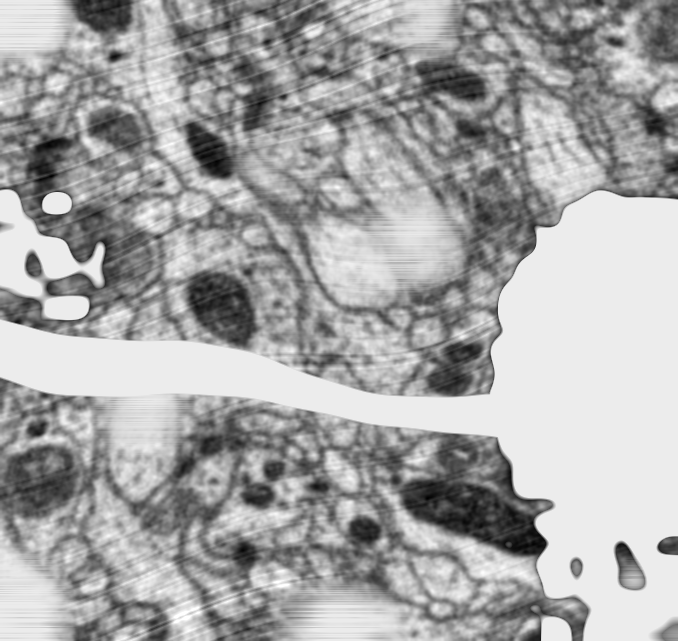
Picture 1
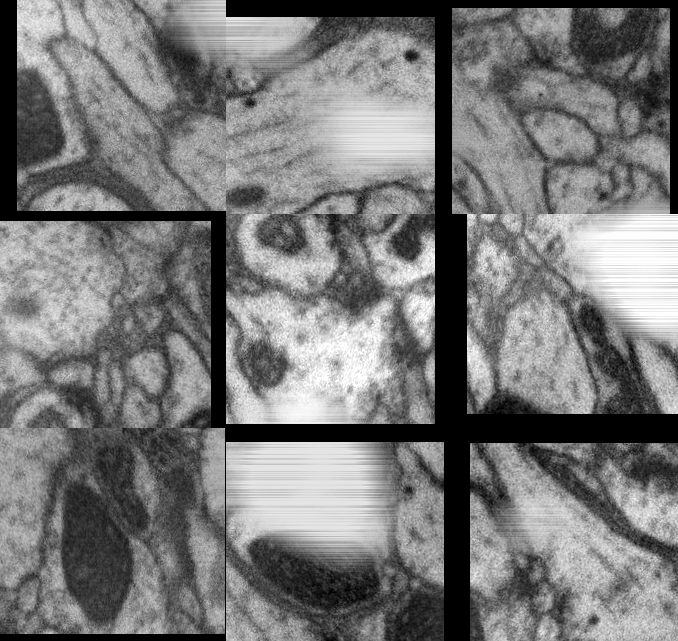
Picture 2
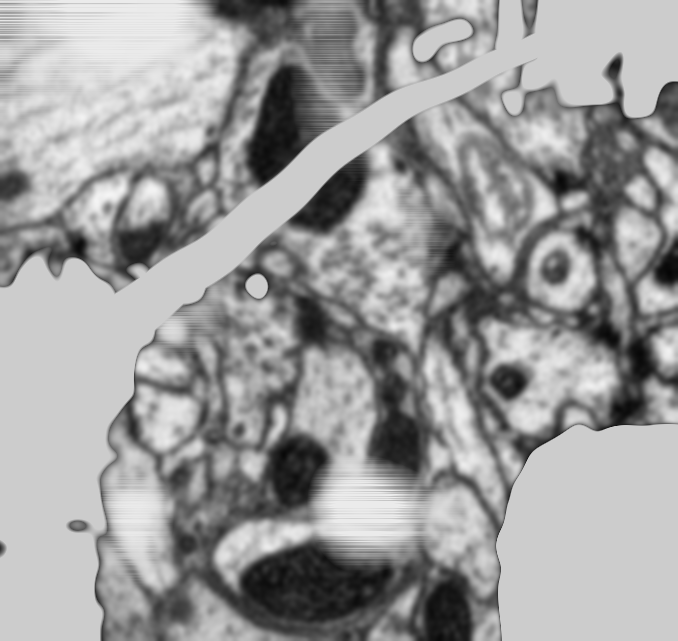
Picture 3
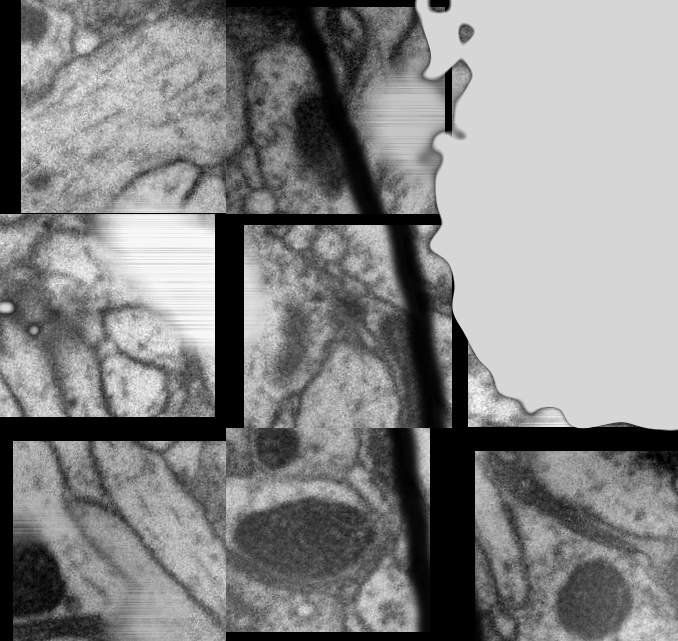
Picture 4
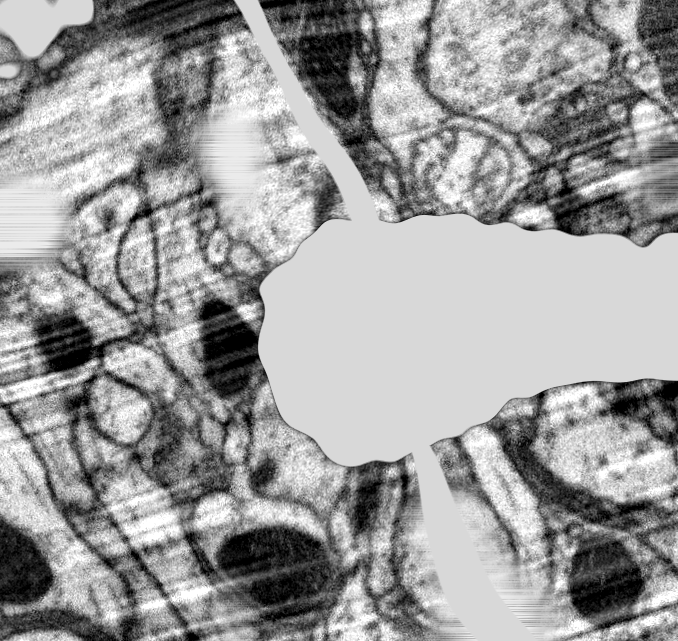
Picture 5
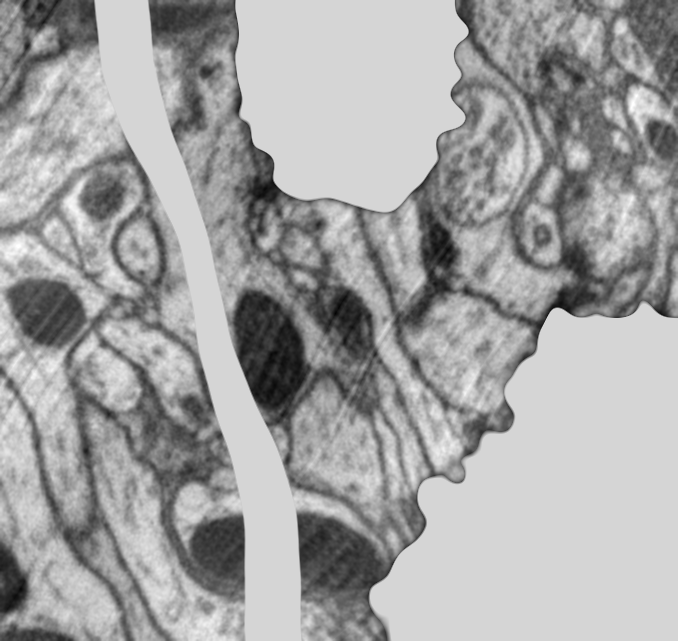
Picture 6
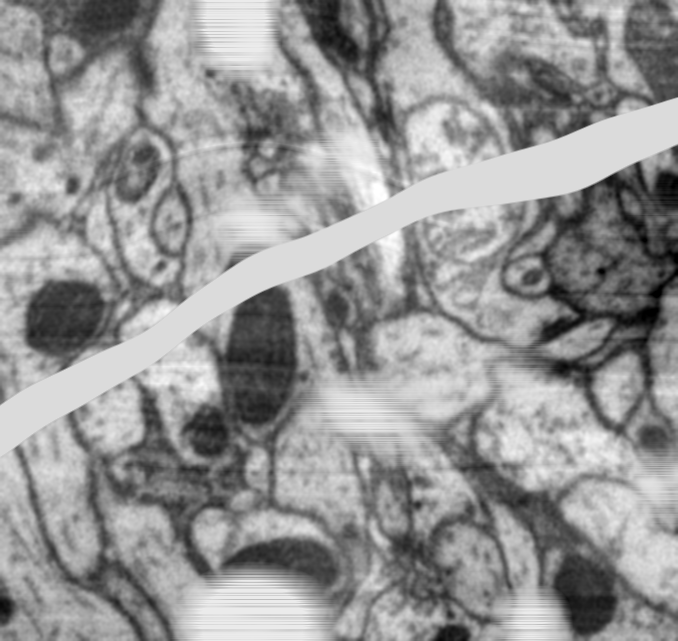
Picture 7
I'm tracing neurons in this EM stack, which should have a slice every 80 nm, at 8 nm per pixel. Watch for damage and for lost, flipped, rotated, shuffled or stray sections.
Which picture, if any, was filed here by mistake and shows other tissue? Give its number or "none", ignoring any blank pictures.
1

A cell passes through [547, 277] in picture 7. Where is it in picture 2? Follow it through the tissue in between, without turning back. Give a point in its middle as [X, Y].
[286, 241]

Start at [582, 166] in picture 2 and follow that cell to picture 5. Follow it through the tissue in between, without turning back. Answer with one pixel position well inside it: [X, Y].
[123, 412]

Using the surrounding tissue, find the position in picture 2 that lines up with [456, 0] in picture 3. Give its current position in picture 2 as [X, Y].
[2, 246]

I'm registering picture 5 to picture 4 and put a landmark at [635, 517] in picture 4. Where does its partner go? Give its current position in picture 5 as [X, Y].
[641, 497]

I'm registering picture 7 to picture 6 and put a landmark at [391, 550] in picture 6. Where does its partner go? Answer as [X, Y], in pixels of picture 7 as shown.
[366, 552]

